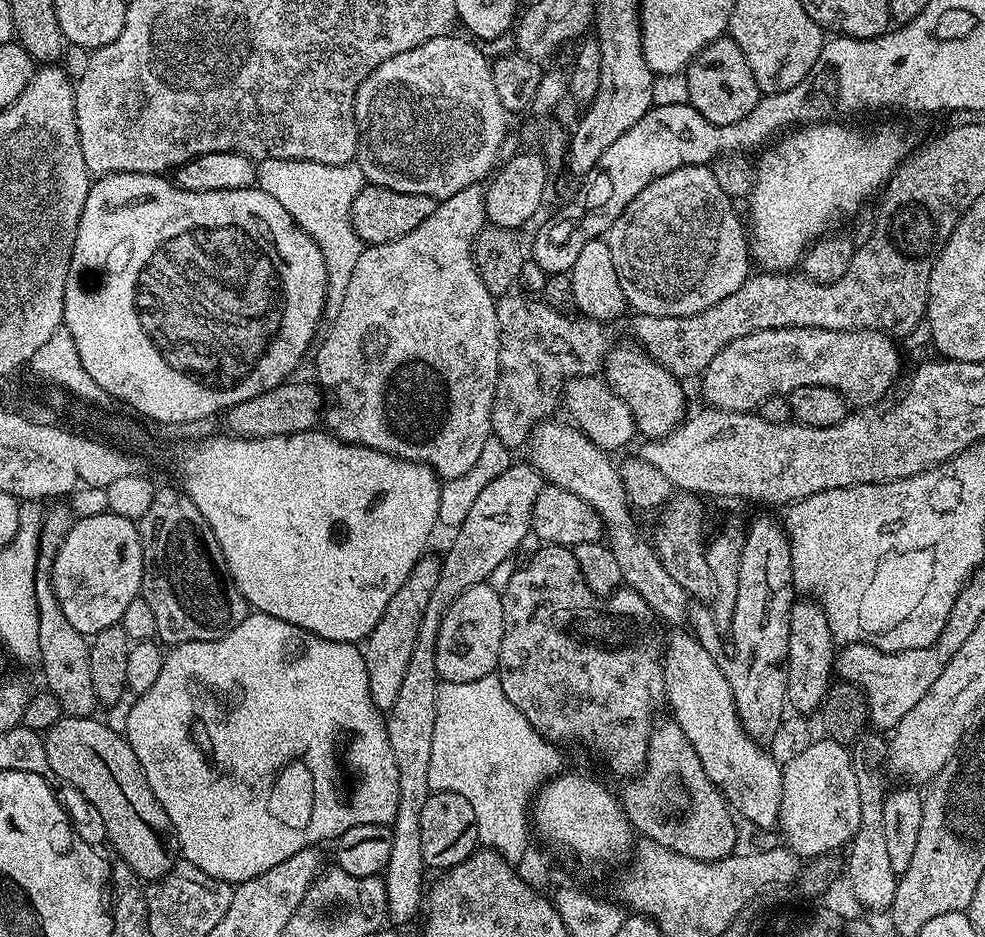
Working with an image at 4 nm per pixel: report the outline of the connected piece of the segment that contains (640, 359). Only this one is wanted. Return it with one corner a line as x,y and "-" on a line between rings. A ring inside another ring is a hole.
616,346
609,351
606,361
607,384
616,392
618,398
625,400
640,436
644,435
644,438
669,436
680,427
686,416
684,388
680,385
683,383
657,360
653,360
647,352
636,346
631,347

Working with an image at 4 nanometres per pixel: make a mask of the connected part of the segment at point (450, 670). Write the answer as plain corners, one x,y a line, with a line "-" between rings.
486,583
466,590
466,594
462,594
450,606
446,618
442,618
442,626
438,630
438,642
436,643
436,665
441,681
474,682
478,678
486,678
496,672
504,623
502,622
500,592
492,587
491,583

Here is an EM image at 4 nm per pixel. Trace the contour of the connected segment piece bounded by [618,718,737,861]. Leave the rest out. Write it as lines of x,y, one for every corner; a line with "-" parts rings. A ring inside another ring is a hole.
665,718
661,724
659,721
653,727
648,739
646,770
641,771
639,775
629,779
625,784
628,785
624,789
619,789
618,799
624,805
626,818
643,839
658,842
658,846
666,846
666,850
695,860
724,860
733,855
737,828
733,809
723,794
716,789
714,782
710,782
706,770
702,770
702,762
694,746
690,746
690,738
682,734
675,720

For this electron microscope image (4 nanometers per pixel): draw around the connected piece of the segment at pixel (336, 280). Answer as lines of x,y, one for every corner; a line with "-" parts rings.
261,160
256,164
256,184
270,194
270,198
275,198
286,209
286,214
314,238
318,250
322,250
328,267
326,304
332,310
342,306
346,286
350,286
350,274
354,274
354,265
365,250
352,225
354,198
358,198
365,183
362,170
355,162
330,166
305,160

